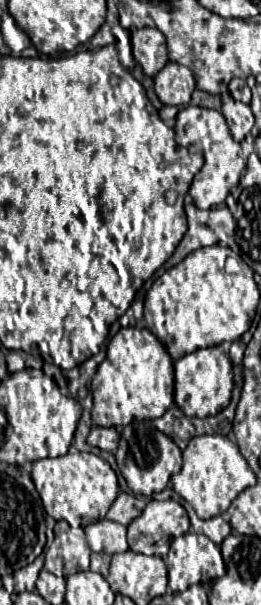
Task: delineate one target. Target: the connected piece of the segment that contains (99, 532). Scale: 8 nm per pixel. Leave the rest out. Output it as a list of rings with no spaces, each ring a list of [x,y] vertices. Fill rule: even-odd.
[[[101,520],[95,524],[89,524],[85,528],[87,542],[93,552],[107,552],[107,554],[117,554],[129,550],[127,546],[127,528],[111,522],[111,520]]]

